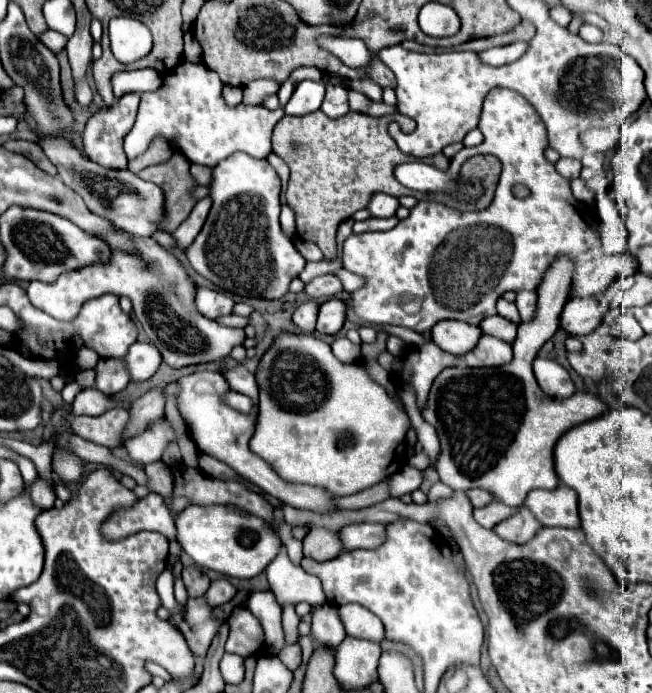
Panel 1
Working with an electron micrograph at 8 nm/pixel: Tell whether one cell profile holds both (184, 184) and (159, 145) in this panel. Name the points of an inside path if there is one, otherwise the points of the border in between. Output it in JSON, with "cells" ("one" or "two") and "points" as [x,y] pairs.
{"cells":"two","points":[[137,173],[140,173],[142,170],[145,170],[148,166],[163,164],[164,162],[167,162],[173,156],[173,153],[175,151]]}

